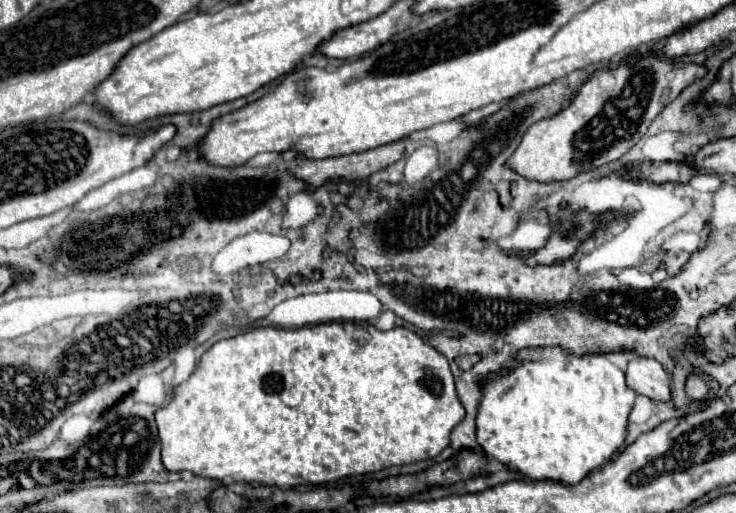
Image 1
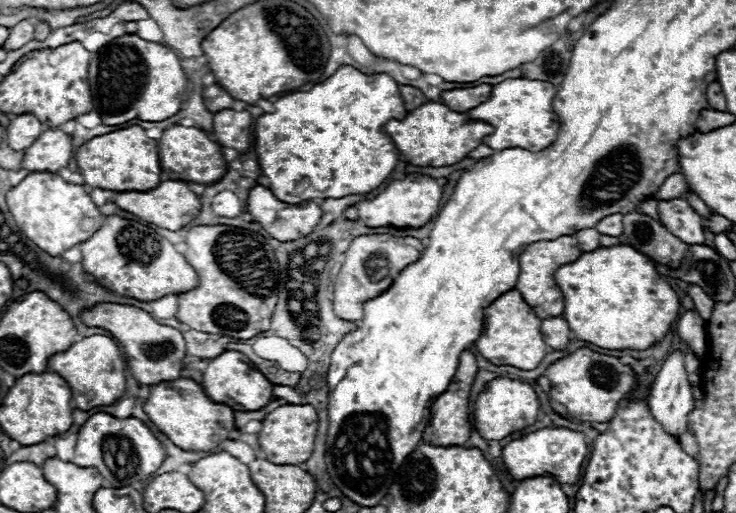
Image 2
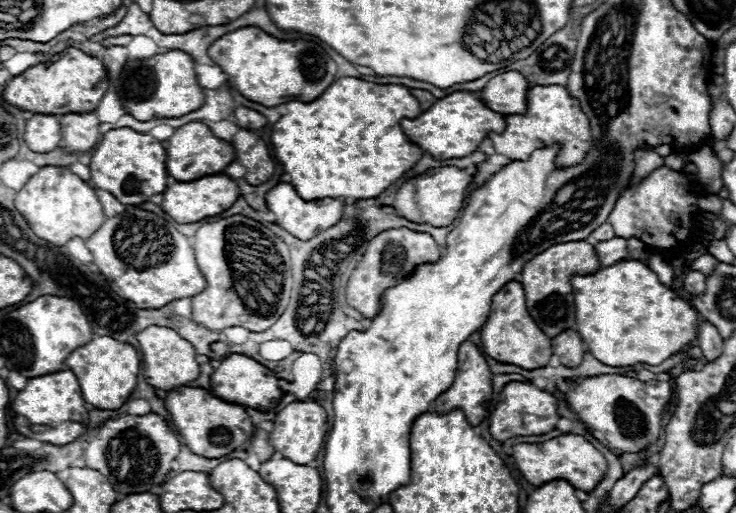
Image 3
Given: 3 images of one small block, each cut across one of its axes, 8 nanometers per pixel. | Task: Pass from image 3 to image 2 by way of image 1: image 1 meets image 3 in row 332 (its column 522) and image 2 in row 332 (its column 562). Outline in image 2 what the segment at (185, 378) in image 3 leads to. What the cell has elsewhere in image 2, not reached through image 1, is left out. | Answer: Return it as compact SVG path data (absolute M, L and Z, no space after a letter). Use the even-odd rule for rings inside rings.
M100 302L90 310L80 312L80 320L88 326L104 328L112 334L112 338L118 342L118 346L124 352L126 366L130 374L140 384L158 384L162 380L176 380L180 378L182 370L182 358L186 356L186 346L182 334L172 328L158 324L148 312L136 306L126 304L112 304L112 302Z

